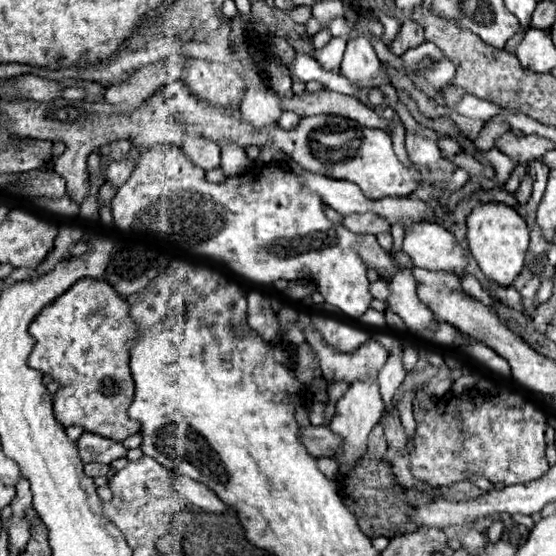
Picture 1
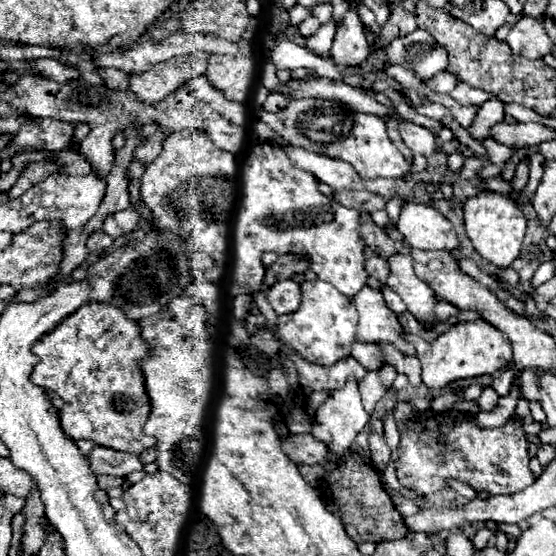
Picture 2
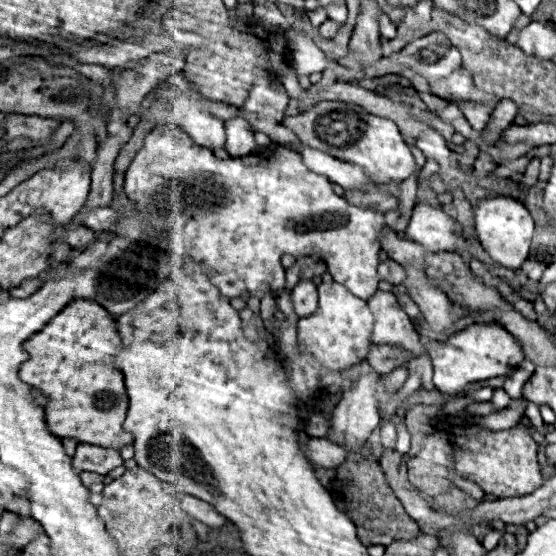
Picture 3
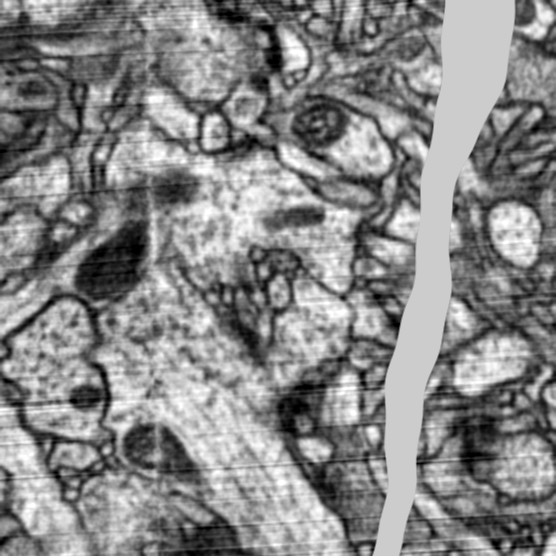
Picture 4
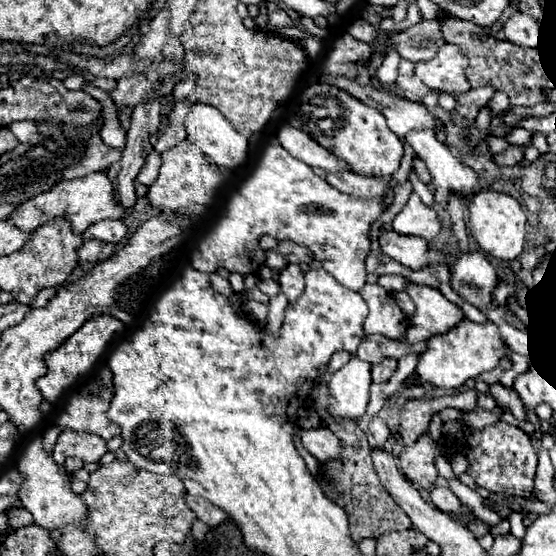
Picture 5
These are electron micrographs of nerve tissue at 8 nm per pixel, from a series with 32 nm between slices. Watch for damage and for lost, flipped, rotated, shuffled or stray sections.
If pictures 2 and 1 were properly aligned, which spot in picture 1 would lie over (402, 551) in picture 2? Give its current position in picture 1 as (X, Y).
(415, 546)

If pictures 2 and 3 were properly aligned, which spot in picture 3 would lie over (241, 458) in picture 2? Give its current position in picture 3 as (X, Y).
(262, 462)

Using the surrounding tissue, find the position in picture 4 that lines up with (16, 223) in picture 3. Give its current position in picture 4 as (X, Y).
(1, 220)

